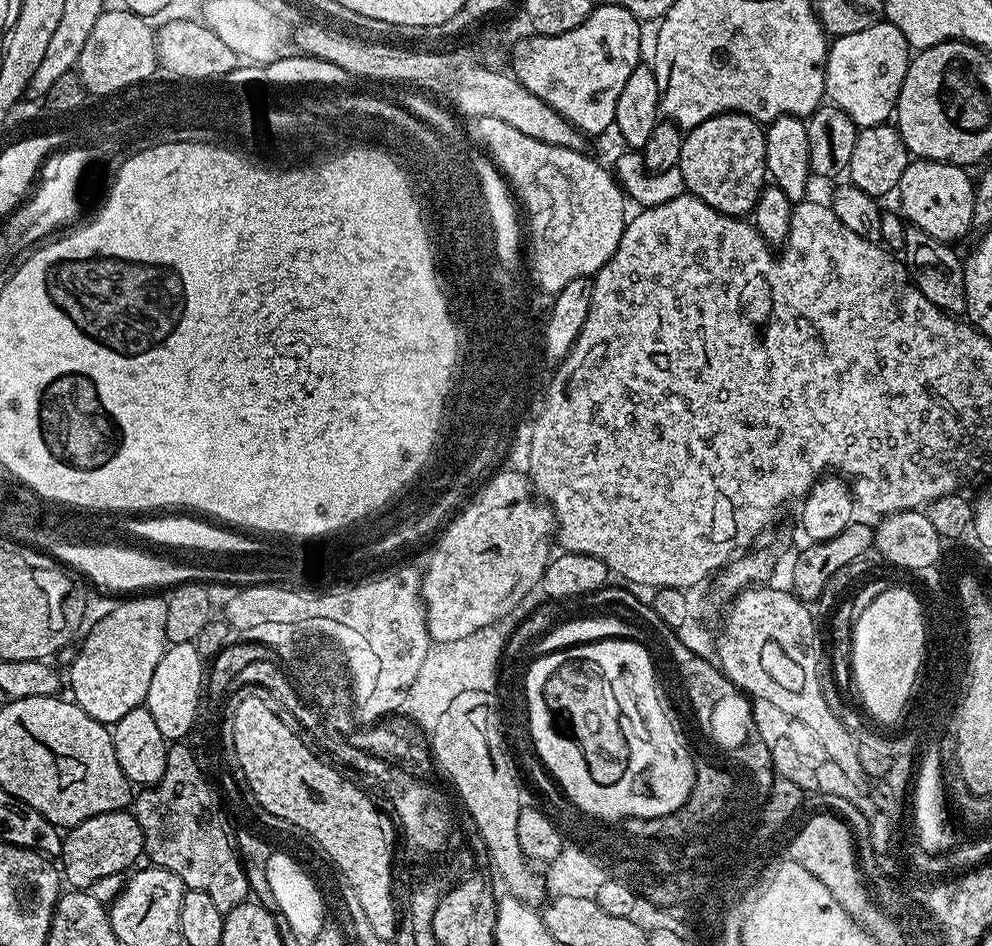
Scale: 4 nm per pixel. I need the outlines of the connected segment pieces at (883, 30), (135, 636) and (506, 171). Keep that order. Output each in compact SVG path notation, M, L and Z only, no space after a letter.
M881 22L866 30L858 30L858 34L835 37L828 45L828 57L824 63L824 95L856 123L857 129L878 126L893 115L909 63L910 49L906 38L893 24Z
M136 594L124 598L117 608L112 608L92 629L88 637L80 644L80 653L72 660L72 669L66 672L66 680L72 683L71 699L79 708L86 710L90 718L99 724L114 726L130 710L141 707L148 699L150 678L154 678L154 669L162 658L168 644L166 638L166 599L160 594Z
M479 118L475 124L475 139L483 145L491 163L508 181L523 215L524 212L528 215L528 240L532 249L529 252L527 249L526 264L528 268L532 267L537 286L544 292L555 294L566 286L566 282L574 282L574 278L595 277L596 271L612 257L614 250L618 250L626 223L626 197L616 183L615 175L609 169L607 172L598 161L583 156L583 151L526 138L526 134L514 130L514 126L506 126L506 122L498 122L498 118Z

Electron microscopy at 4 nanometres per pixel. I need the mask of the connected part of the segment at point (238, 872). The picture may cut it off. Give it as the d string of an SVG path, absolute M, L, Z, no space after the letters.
M176 742L169 747L168 753L166 754L166 770L162 774L162 778L157 784L150 784L141 787L134 796L134 815L138 826L142 826L142 838L144 839L144 856L147 857L155 867L165 868L170 870L174 874L178 874L178 878L182 878L185 889L193 888L194 890L202 890L202 894L210 894L212 901L218 906L218 910L222 913L234 910L234 906L244 903L245 900L249 899L250 889L248 887L248 876L244 873L244 865L241 857L238 855L238 849L233 840L230 838L225 839L224 833L221 832L220 823L217 819L216 808L213 807L212 796L209 795L208 788L205 788L204 781L200 779L200 774L197 772L199 768L199 762L197 760L197 753L193 751L191 747L187 748L187 743Z

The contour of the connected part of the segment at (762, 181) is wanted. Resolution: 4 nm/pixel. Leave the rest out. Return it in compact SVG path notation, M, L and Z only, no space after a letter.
M723 112L717 116L702 122L698 126L687 129L686 135L681 142L681 156L678 167L682 170L682 178L684 179L685 189L691 195L697 196L702 202L706 202L706 206L710 206L714 210L718 210L727 216L747 217L753 211L760 197L761 190L766 186L766 177L768 176L768 167L766 166L766 142L764 141L764 128L762 124L750 116L744 116L740 112Z

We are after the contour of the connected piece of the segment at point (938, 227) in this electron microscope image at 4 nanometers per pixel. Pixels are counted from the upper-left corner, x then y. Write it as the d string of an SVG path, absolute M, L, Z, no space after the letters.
M913 159L902 174L898 189L907 223L913 228L926 230L926 234L945 242L956 242L959 236L970 232L974 210L974 180L964 172L967 171L959 164Z

